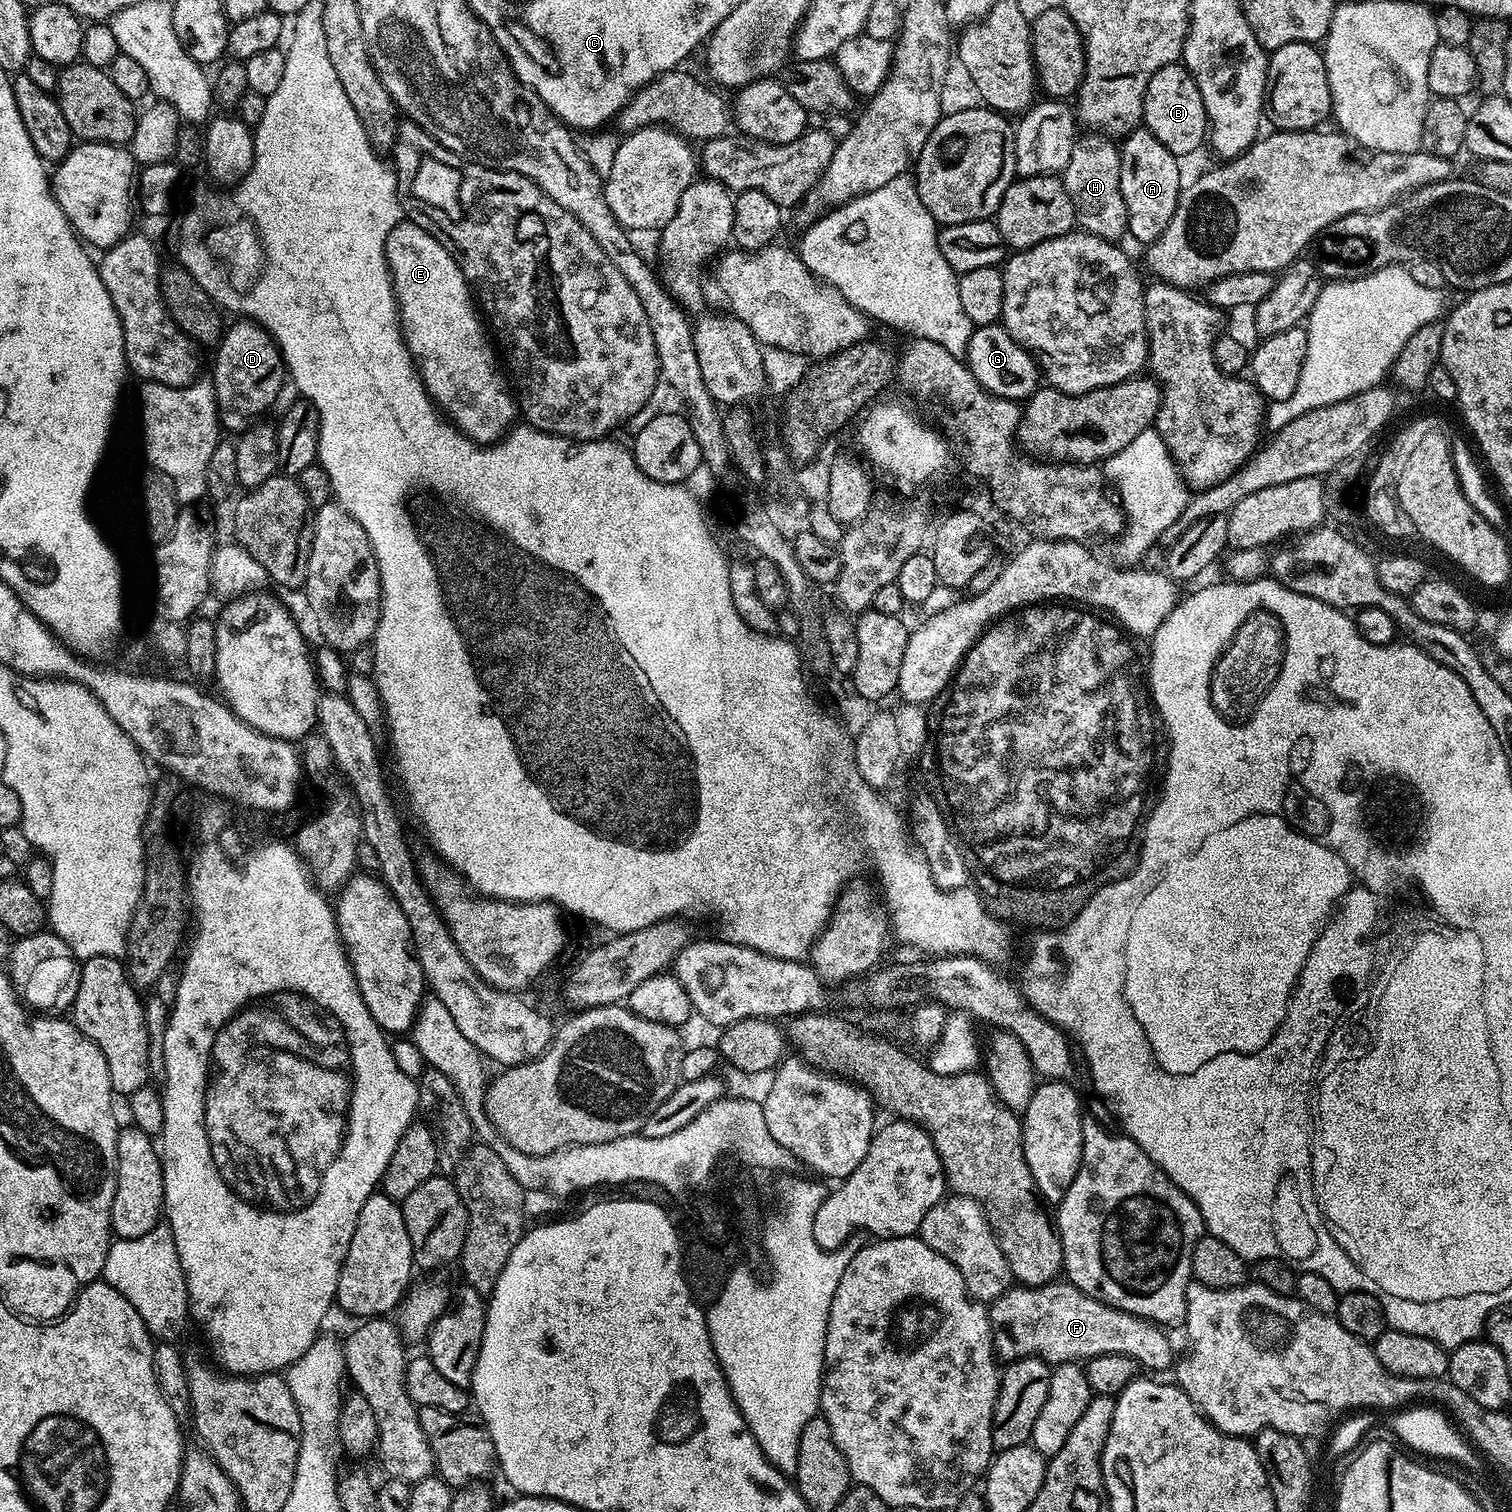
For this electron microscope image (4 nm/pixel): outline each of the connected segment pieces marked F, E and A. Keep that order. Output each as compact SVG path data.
M1053 1282L1037 1288L1013 1286L1003 1292L997 1300L991 1301L988 1308L988 1321L992 1324L992 1347L1001 1361L1011 1362L1027 1356L1039 1356L1049 1366L1087 1362L1102 1354L1126 1354L1136 1359L1141 1369L1153 1368L1153 1373L1164 1374L1173 1367L1172 1344L1168 1341L1169 1333L1159 1324L1144 1320L1129 1312L1111 1308L1093 1296L1087 1296L1082 1289L1071 1282Z
M401 222L393 226L384 240L384 258L387 274L391 277L404 344L419 371L425 392L433 405L449 416L447 419L454 425L456 432L463 433L469 440L481 446L496 444L513 427L512 419L518 416L518 404L510 391L497 349L486 331L485 321L474 303L473 293L460 272L460 267L433 236L411 222Z
M1141 126L1123 137L1120 149L1120 189L1126 202L1128 215L1127 235L1133 236L1141 246L1152 244L1170 226L1176 204L1180 200L1181 161L1154 134Z

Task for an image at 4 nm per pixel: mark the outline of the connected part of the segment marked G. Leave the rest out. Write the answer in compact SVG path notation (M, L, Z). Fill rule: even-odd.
M999 323L981 324L971 329L966 340L966 363L974 378L992 396L1017 402L1027 401L1038 387L1038 365L1031 354Z

